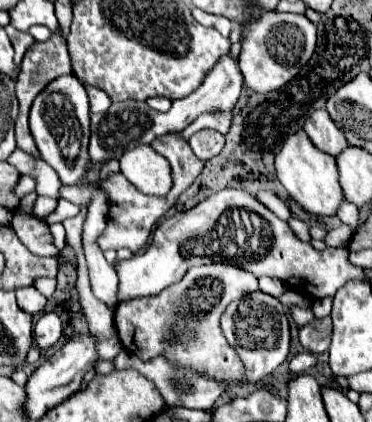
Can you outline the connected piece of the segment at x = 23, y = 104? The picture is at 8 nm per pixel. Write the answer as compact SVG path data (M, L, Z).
M54 33L46 43L34 43L34 45L26 51L20 67L22 67L22 71L20 71L18 79L16 79L16 97L18 97L18 103L20 103L20 113L18 113L18 119L16 119L16 143L18 143L18 149L22 149L24 153L28 153L28 155L32 155L32 157L38 159L38 157L40 157L40 151L38 151L38 147L36 147L36 143L34 143L29 129L30 105L32 105L34 97L36 97L52 79L56 79L58 75L68 75L68 73L72 71L72 67L70 67L70 57L68 57L68 47L66 47L66 43L62 41L60 33Z

